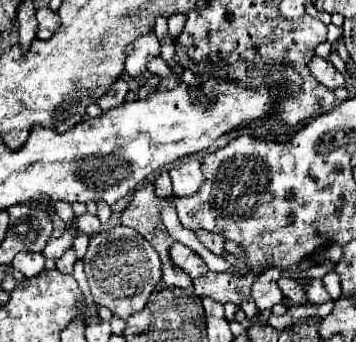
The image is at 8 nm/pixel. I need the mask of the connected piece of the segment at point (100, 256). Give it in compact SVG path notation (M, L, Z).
M123 225L93 235L83 263L95 303L111 309L111 313L123 321L145 307L155 285L161 281L161 261L157 251L135 229Z

